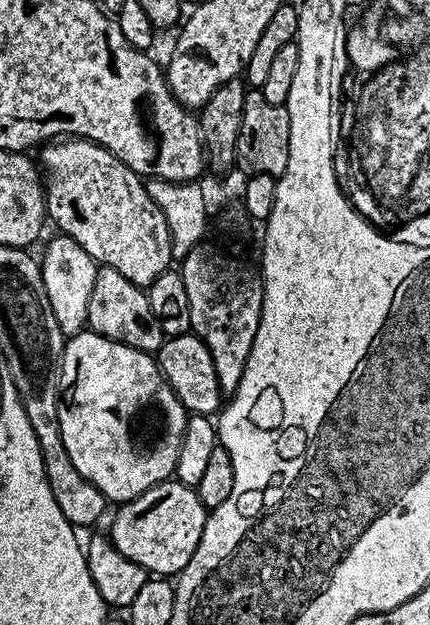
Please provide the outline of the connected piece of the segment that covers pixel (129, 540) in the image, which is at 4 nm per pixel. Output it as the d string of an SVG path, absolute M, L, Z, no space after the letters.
M177 480L158 482L133 500L118 507L111 522L111 543L133 564L155 576L175 576L189 564L203 535L208 509L201 504L198 489Z

